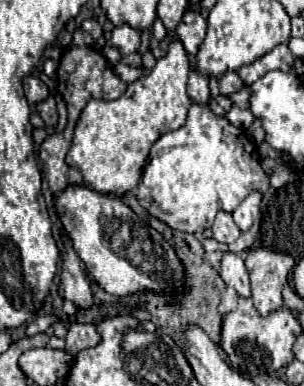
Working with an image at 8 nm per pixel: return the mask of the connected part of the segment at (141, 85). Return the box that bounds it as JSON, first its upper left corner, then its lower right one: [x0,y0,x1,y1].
[65,42,191,196]

